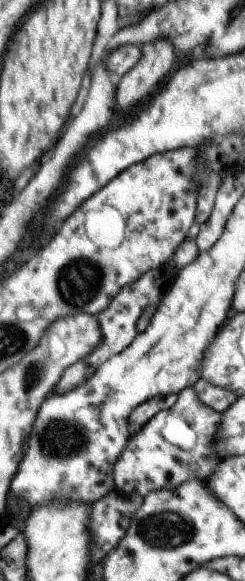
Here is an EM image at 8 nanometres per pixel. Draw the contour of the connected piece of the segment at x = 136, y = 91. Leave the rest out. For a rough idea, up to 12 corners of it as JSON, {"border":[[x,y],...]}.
{"border":[[167,41],[140,47],[139,63],[117,83],[117,109],[151,97],[175,69]]}

